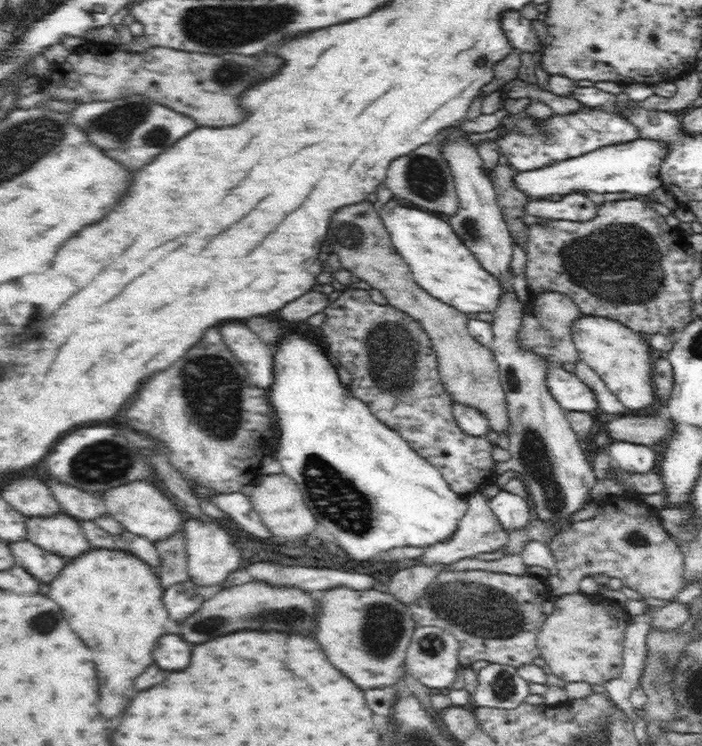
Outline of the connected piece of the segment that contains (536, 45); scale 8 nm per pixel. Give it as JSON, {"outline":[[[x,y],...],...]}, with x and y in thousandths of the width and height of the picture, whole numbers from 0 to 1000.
{"outline":[[[721,19],[721,24],[715,24],[715,40],[721,40],[721,50],[739,68],[772,70],[775,66],[758,38],[758,29],[741,19]]]}

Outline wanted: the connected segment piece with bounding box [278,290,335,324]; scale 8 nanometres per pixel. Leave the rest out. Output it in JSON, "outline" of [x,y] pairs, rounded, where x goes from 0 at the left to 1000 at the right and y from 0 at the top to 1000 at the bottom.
{"outline":[[[460,389],[439,390],[427,399],[403,410],[396,417],[396,426],[405,429],[405,432],[410,432],[410,434],[436,430],[442,424],[460,418],[473,405],[476,395],[469,390]]]}

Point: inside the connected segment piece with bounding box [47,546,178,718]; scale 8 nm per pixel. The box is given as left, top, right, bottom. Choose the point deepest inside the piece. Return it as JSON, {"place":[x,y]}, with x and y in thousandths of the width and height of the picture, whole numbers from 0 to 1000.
{"place":[161,804]}

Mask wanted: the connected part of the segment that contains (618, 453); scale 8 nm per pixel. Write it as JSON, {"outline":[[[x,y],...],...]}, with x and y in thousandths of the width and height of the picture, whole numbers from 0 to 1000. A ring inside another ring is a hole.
{"outline":[[[873,591],[863,606],[876,625],[899,634],[929,634],[934,625],[934,607],[915,595]]]}

